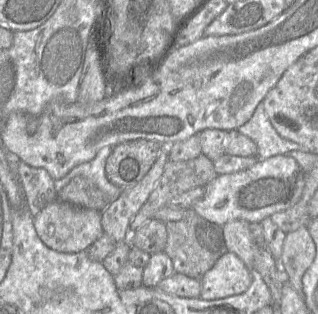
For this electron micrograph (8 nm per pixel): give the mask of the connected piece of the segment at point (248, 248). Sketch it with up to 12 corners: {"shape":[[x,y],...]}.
{"shape":[[243,219],[223,225],[227,250],[252,270],[257,247]]}

